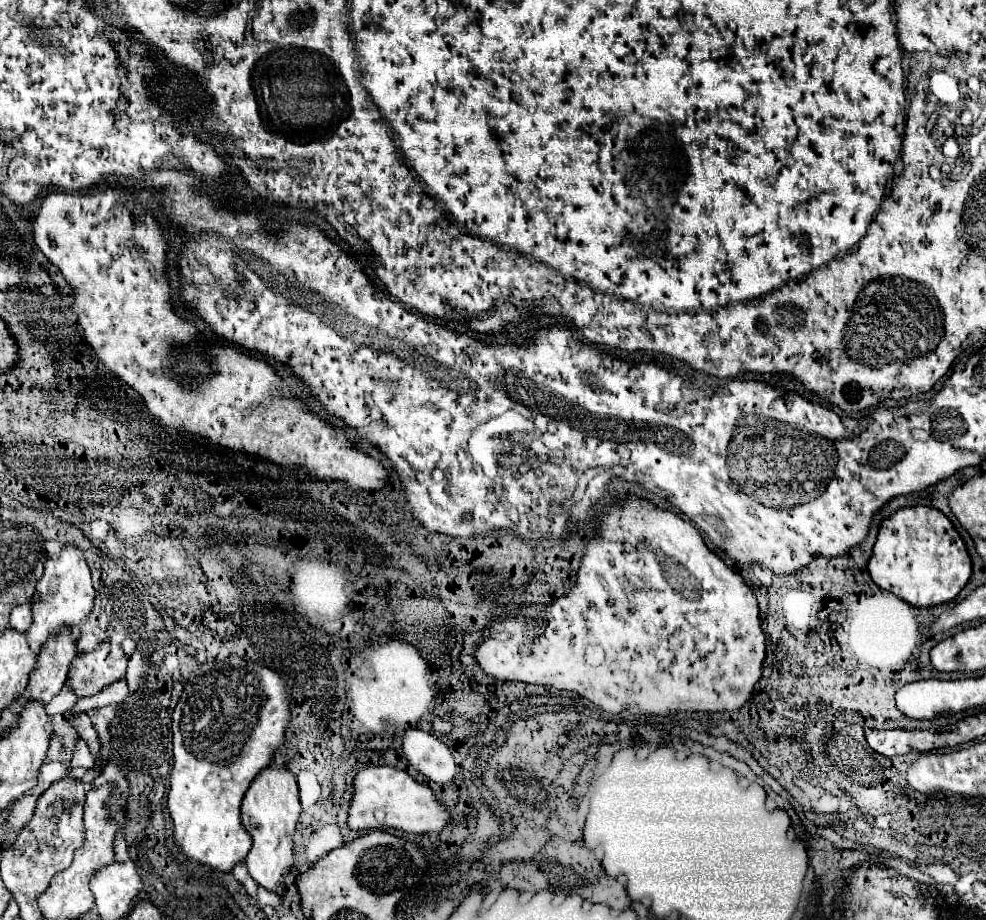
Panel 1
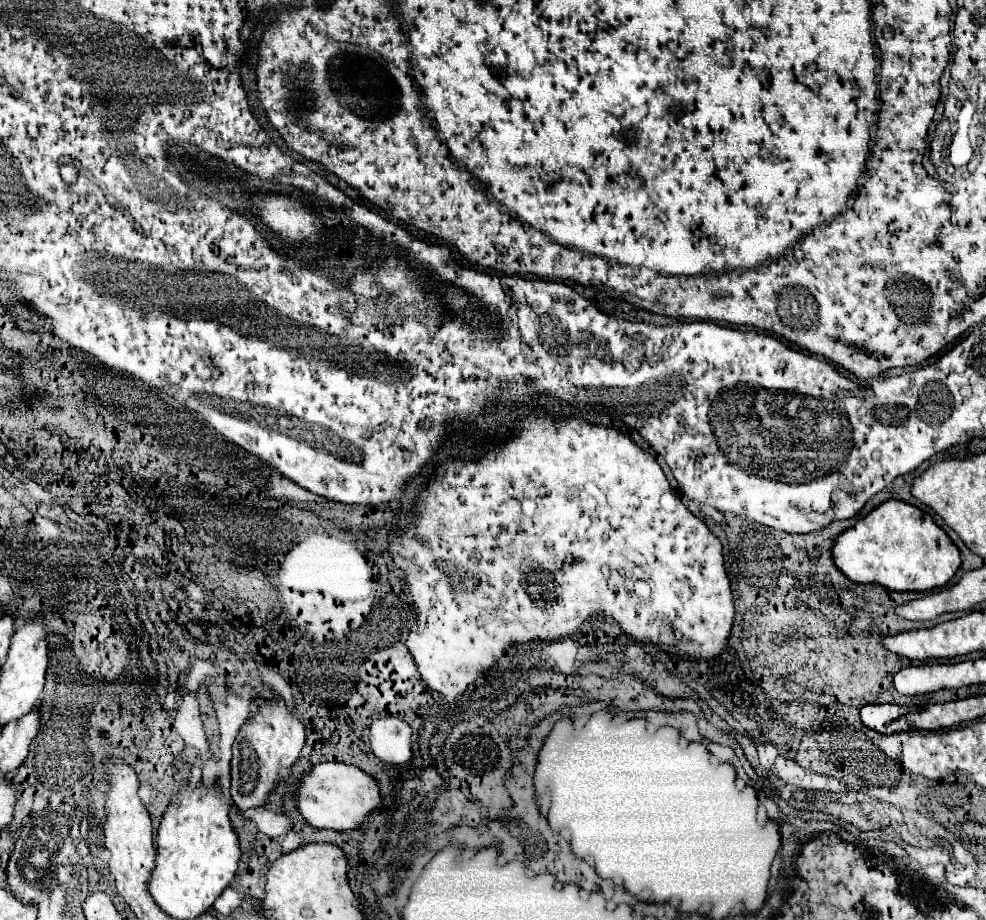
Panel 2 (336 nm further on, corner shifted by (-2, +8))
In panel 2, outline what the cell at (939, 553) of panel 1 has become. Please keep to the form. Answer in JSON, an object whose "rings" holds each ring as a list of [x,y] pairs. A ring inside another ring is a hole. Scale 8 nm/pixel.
{"rings":[[[888,500],[848,528],[832,548],[842,574],[860,584],[880,584],[896,592],[926,592],[946,586],[958,572],[960,550],[930,514],[902,500]]]}

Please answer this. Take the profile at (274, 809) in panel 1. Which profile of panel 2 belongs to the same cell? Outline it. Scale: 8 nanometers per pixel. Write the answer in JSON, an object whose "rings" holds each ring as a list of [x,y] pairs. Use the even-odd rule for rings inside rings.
{"rings":[[[256,700],[258,714],[242,726],[232,746],[232,786],[230,794],[234,806],[244,812],[248,808],[260,808],[268,804],[270,792],[276,788],[280,770],[288,770],[296,764],[300,750],[304,748],[304,726],[286,708],[284,700]]]}

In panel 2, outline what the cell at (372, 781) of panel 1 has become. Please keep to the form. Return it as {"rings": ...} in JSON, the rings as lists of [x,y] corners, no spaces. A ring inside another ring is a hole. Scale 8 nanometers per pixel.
{"rings":[[[324,762],[312,766],[308,776],[302,778],[302,784],[296,792],[296,806],[314,828],[328,830],[358,830],[368,814],[382,806],[382,796],[378,782],[368,772],[348,766],[342,762]]]}

